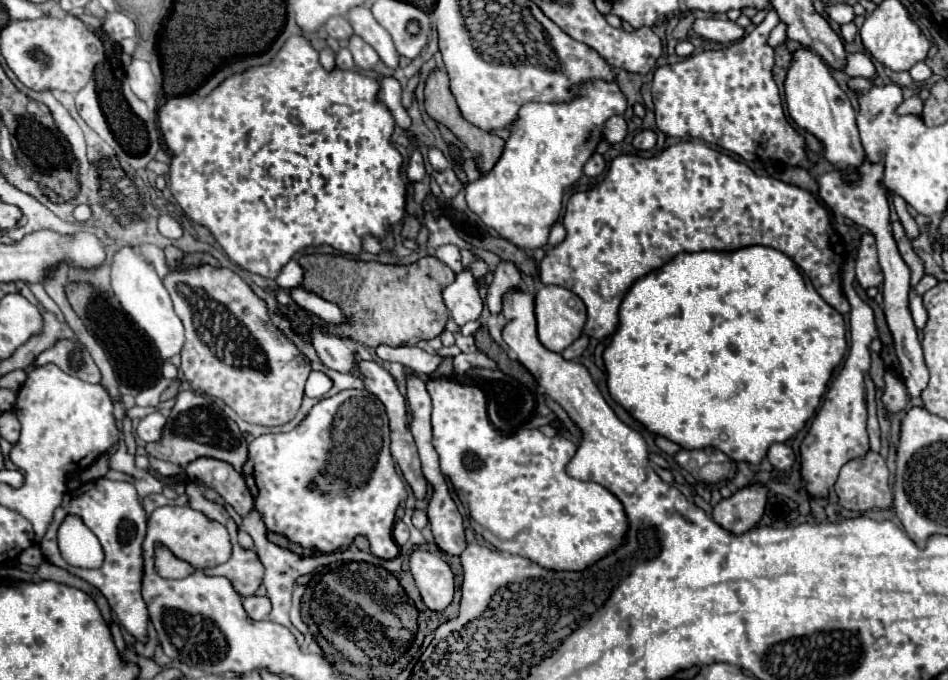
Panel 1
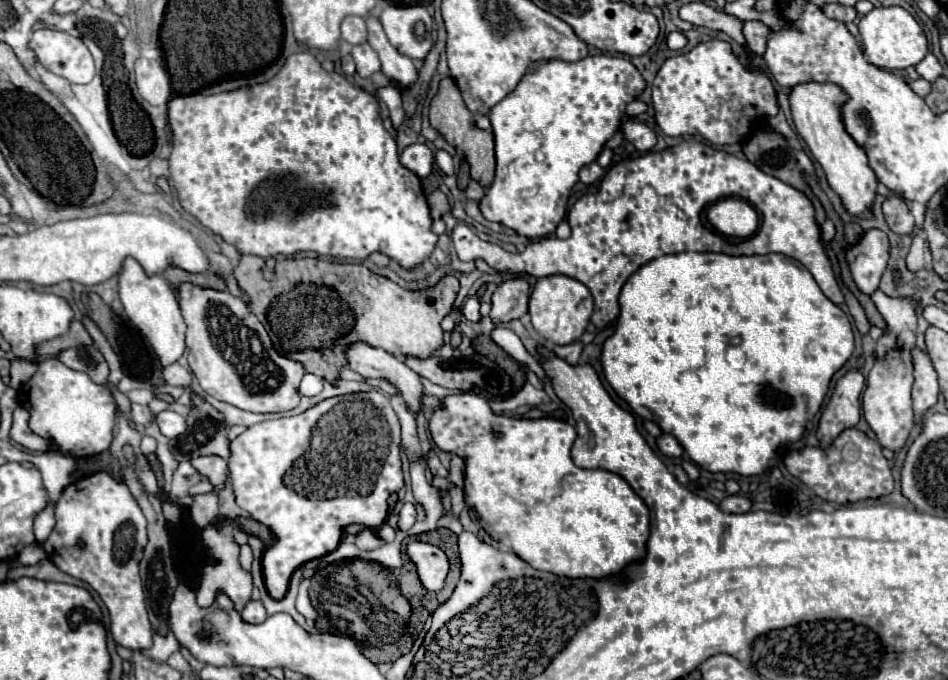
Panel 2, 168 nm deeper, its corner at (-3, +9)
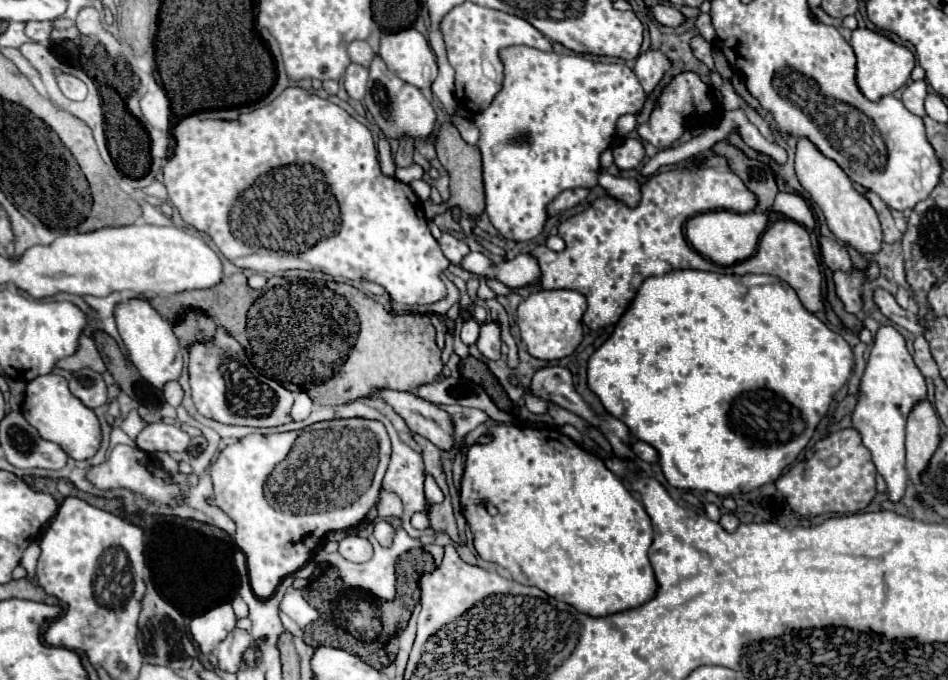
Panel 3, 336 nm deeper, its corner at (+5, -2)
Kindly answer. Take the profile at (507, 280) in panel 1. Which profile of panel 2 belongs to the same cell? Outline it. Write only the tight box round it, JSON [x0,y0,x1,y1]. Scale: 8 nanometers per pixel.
[490,277,528,325]

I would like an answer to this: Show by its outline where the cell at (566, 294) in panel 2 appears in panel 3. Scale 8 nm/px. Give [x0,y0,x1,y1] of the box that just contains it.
[518,290,586,360]

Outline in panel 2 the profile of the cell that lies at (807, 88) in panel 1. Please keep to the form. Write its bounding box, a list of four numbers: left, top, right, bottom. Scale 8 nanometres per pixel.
[790,83,878,219]

